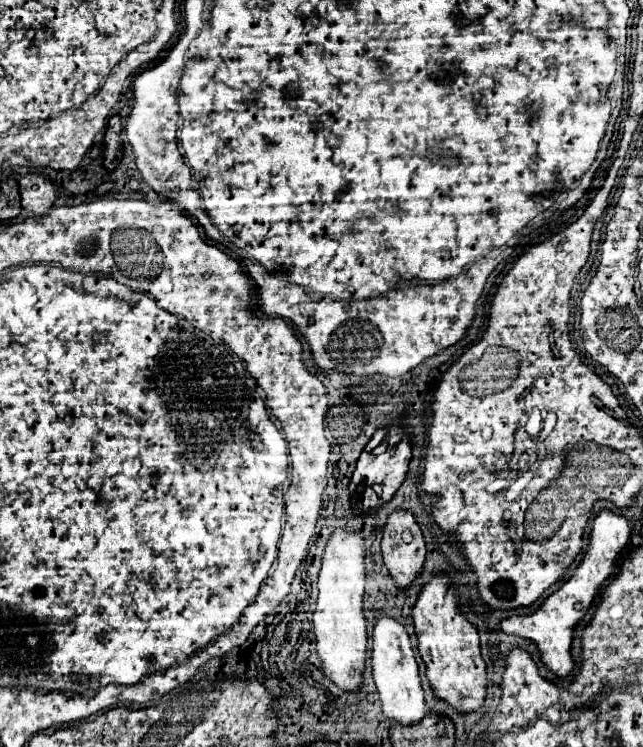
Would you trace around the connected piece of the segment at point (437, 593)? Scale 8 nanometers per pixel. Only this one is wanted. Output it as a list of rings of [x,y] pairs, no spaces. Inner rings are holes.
[[[431,576],[429,584],[421,590],[421,596],[413,608],[413,622],[419,640],[419,654],[425,662],[427,678],[435,696],[461,714],[479,710],[487,694],[487,672],[479,652],[479,634],[477,628],[459,614],[457,596],[455,590],[449,586],[447,576]]]

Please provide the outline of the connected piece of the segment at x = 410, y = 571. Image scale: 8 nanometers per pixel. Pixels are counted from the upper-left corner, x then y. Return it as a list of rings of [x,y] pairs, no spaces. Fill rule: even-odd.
[[[397,510],[389,516],[383,530],[383,562],[395,580],[397,590],[407,590],[423,572],[425,542],[413,514]]]

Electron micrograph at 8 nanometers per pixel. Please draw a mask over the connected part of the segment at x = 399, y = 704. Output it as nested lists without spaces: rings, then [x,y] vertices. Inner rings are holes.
[[[389,616],[375,620],[371,666],[373,666],[373,678],[377,684],[383,716],[401,726],[419,724],[427,716],[423,688],[421,688],[421,680],[419,680],[419,668],[417,668],[415,654],[411,648],[409,634],[405,632],[405,626],[401,626],[397,620],[393,620]]]

